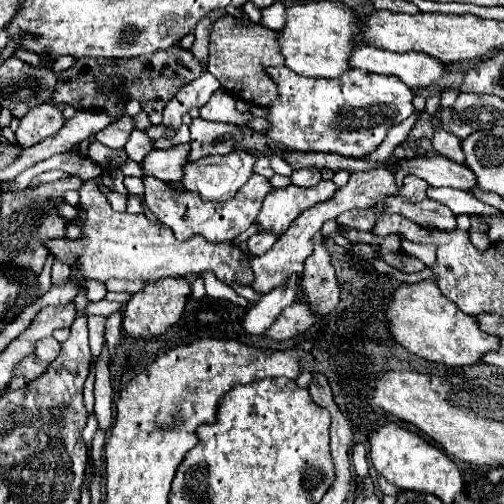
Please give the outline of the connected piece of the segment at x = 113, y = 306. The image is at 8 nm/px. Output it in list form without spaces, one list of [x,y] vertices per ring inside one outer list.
[[[103,299],[103,301],[97,301],[97,303],[89,303],[85,313],[87,315],[105,315],[105,317],[109,317],[113,311],[117,311],[121,307],[123,307],[121,303],[109,303],[109,301]]]

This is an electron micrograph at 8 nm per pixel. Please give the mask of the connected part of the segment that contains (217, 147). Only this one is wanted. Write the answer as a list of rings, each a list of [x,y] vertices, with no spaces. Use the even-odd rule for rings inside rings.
[[[197,117],[191,121],[189,127],[191,127],[189,161],[197,161],[207,155],[231,153],[245,137],[243,127],[237,123],[217,123]]]

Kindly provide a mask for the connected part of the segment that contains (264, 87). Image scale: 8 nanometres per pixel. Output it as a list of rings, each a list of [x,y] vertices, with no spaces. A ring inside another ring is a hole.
[[[231,15],[221,17],[213,25],[213,33],[209,37],[207,69],[217,77],[221,89],[225,89],[235,99],[269,107],[277,99],[277,83],[273,83],[273,79],[265,73],[265,67],[283,63],[285,57],[281,57],[281,49],[277,45],[277,31],[267,29],[263,25],[255,25],[249,19],[237,19]]]

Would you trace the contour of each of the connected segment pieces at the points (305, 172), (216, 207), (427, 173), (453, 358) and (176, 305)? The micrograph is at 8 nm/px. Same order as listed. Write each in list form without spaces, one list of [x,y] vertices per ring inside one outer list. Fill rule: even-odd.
[[[297,169],[291,175],[291,183],[299,187],[313,187],[319,181],[321,181],[321,173],[317,173],[317,169]]]
[[[255,175],[241,187],[241,191],[233,199],[215,203],[215,201],[201,201],[197,193],[173,191],[165,181],[157,181],[155,177],[143,177],[143,185],[145,185],[145,205],[161,223],[173,229],[177,239],[189,239],[191,235],[203,235],[211,243],[223,243],[223,241],[237,239],[255,221],[257,213],[261,211],[261,203],[265,195],[273,189],[271,183],[263,175]]]
[[[425,155],[413,161],[401,163],[401,167],[395,173],[395,181],[399,187],[401,187],[403,177],[409,173],[425,179],[431,187],[447,185],[447,187],[455,187],[467,193],[473,193],[473,189],[477,187],[477,177],[473,177],[473,171],[465,163],[445,161],[445,157]]]
[[[419,281],[413,285],[401,285],[397,293],[393,293],[393,303],[387,309],[389,331],[405,349],[411,353],[451,367],[475,365],[481,359],[499,349],[499,337],[493,337],[477,325],[477,317],[461,313],[453,301],[449,301],[435,281]]]
[[[169,277],[155,283],[147,283],[143,291],[131,295],[131,299],[125,305],[123,311],[123,329],[127,335],[139,339],[139,337],[157,337],[165,333],[173,323],[179,321],[183,307],[189,299],[191,285],[185,277]]]

